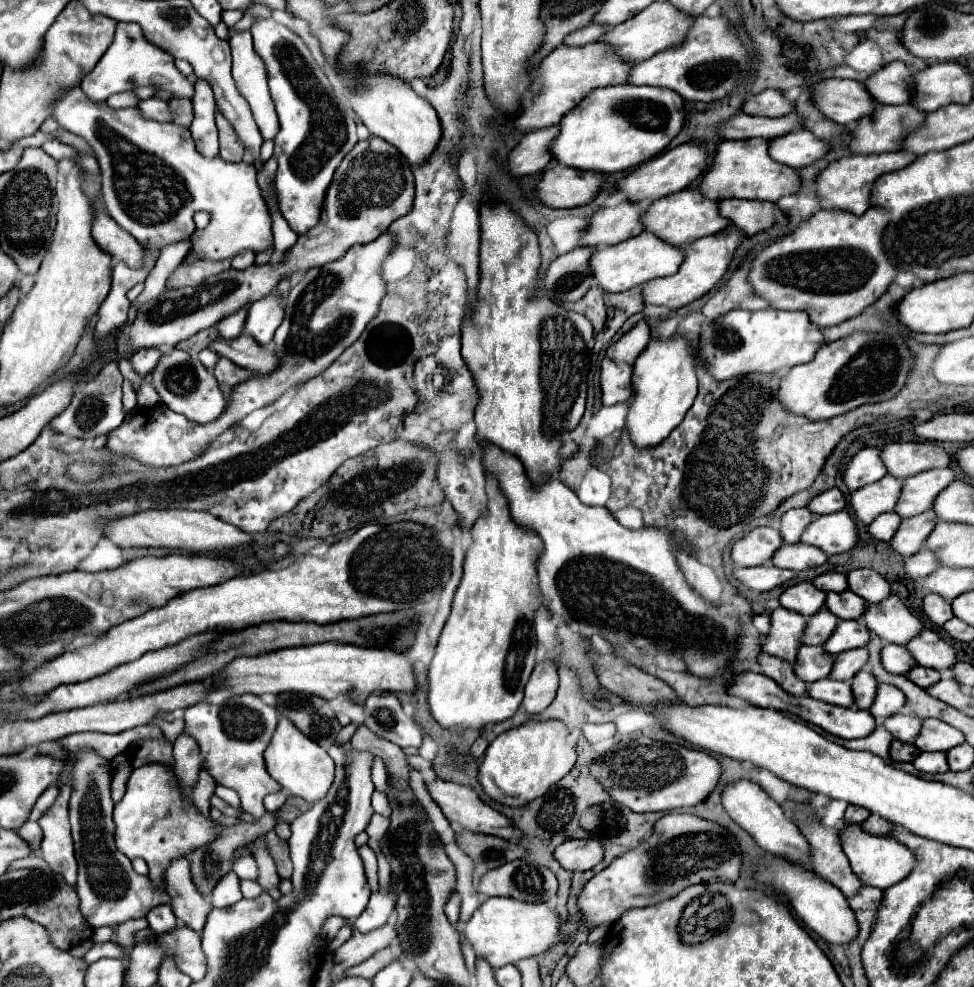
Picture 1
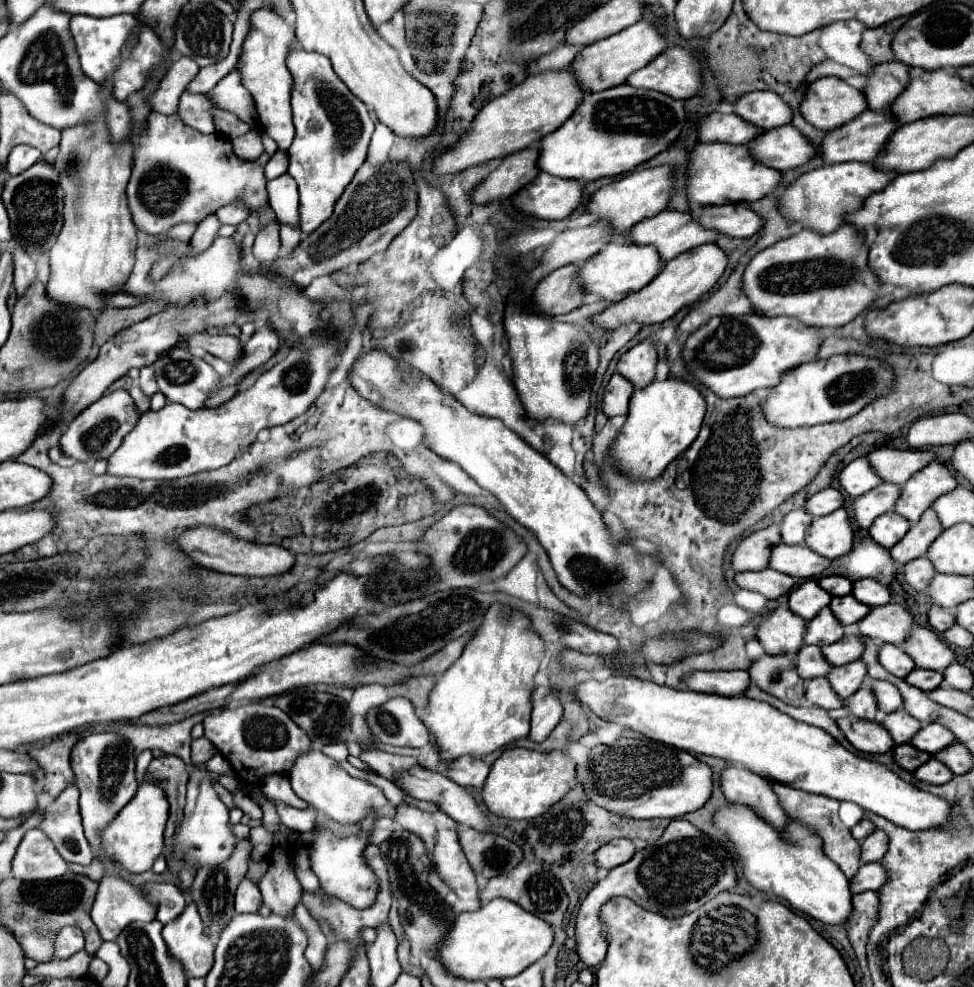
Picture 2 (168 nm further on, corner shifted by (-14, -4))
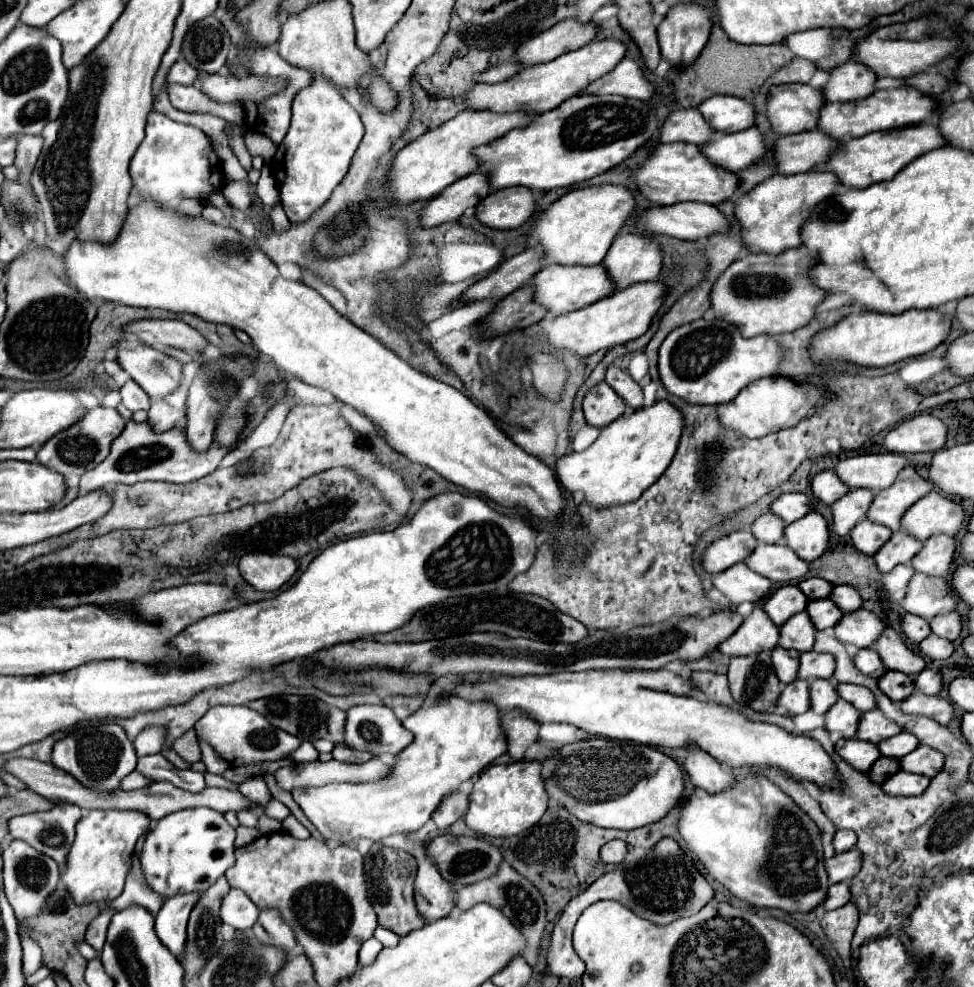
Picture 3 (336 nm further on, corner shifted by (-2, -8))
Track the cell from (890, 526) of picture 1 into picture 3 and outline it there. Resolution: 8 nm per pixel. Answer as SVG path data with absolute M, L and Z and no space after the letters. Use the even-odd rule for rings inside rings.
M863 520L859 524L855 524L855 528L851 530L851 542L853 546L863 552L873 556L887 540L891 538L891 530L887 526Z

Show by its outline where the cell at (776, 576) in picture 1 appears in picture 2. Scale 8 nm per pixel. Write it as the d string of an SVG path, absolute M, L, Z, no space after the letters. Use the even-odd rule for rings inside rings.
M765 568L759 572L739 572L735 576L735 582L745 590L755 590L763 594L769 600L775 600L791 592L791 588L795 586L795 578L771 568Z

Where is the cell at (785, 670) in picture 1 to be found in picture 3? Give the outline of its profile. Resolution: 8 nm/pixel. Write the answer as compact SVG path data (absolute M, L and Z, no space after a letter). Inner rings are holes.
M769 652L731 658L727 678L735 702L757 712L775 712L781 682L775 676Z

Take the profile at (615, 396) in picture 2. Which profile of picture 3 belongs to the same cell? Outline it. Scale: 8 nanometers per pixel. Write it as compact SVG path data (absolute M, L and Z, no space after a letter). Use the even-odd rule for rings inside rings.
M605 382L593 386L583 398L583 412L589 426L603 428L613 420L617 420L619 416L623 416L625 410L627 410L625 402Z

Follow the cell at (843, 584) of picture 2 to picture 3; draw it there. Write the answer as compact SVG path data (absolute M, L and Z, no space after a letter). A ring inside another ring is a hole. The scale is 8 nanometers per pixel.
M807 578L807 580L801 580L797 586L809 600L827 598L831 594L831 590L833 590L833 584L829 584L823 578Z

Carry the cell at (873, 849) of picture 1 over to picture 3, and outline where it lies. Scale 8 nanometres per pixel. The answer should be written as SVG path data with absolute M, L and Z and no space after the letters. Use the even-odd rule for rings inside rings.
M847 882L831 884L829 890L827 890L827 896L825 896L825 902L823 902L823 910L835 910L835 908L847 904L851 900L849 896L851 896L851 892L849 892Z

